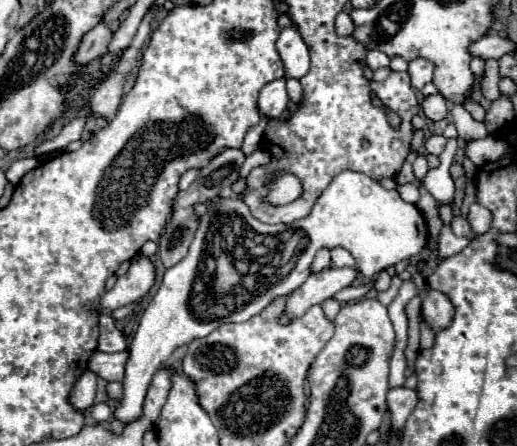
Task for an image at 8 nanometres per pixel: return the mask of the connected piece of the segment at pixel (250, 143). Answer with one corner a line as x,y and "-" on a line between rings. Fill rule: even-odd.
262,116
260,122
258,122
258,126
254,126
254,128
248,130
248,134
246,134
246,138
244,138
244,144
242,144
242,152
250,154
254,148
260,146
260,140
262,140
262,134
264,134
268,122
270,122
270,118
264,118
264,116

